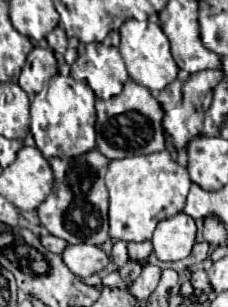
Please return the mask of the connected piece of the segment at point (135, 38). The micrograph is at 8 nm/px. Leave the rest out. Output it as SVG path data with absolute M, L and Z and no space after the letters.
M126 20L120 28L120 54L126 62L130 78L136 84L146 86L154 96L158 96L158 92L168 86L178 74L178 66L170 54L170 42L158 24Z

